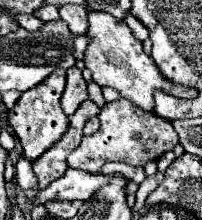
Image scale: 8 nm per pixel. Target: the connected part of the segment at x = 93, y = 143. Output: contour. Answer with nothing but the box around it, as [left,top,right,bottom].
[67,98,179,172]

